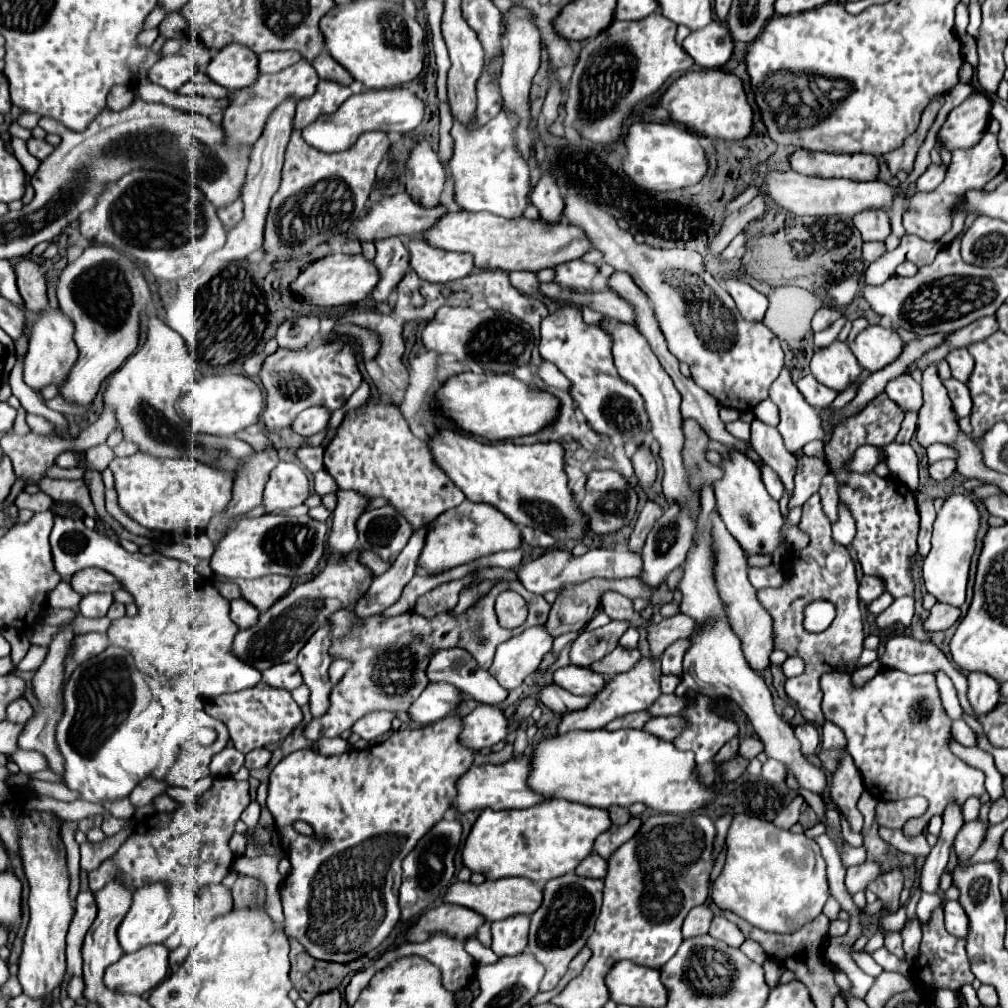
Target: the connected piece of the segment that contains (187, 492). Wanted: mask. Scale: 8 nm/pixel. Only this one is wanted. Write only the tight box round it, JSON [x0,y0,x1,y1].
[109,452,233,536]

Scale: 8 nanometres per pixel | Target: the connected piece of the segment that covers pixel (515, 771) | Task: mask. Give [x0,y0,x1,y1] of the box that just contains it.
[455,756,551,812]

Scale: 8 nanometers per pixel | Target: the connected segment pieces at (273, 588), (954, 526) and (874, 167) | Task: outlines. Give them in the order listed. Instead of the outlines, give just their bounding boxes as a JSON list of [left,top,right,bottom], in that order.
[[237,576,293,612],[923,494,979,606],[791,150,879,180]]

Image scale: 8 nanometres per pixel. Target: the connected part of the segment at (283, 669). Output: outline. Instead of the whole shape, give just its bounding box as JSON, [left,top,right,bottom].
[263,662,303,690]

